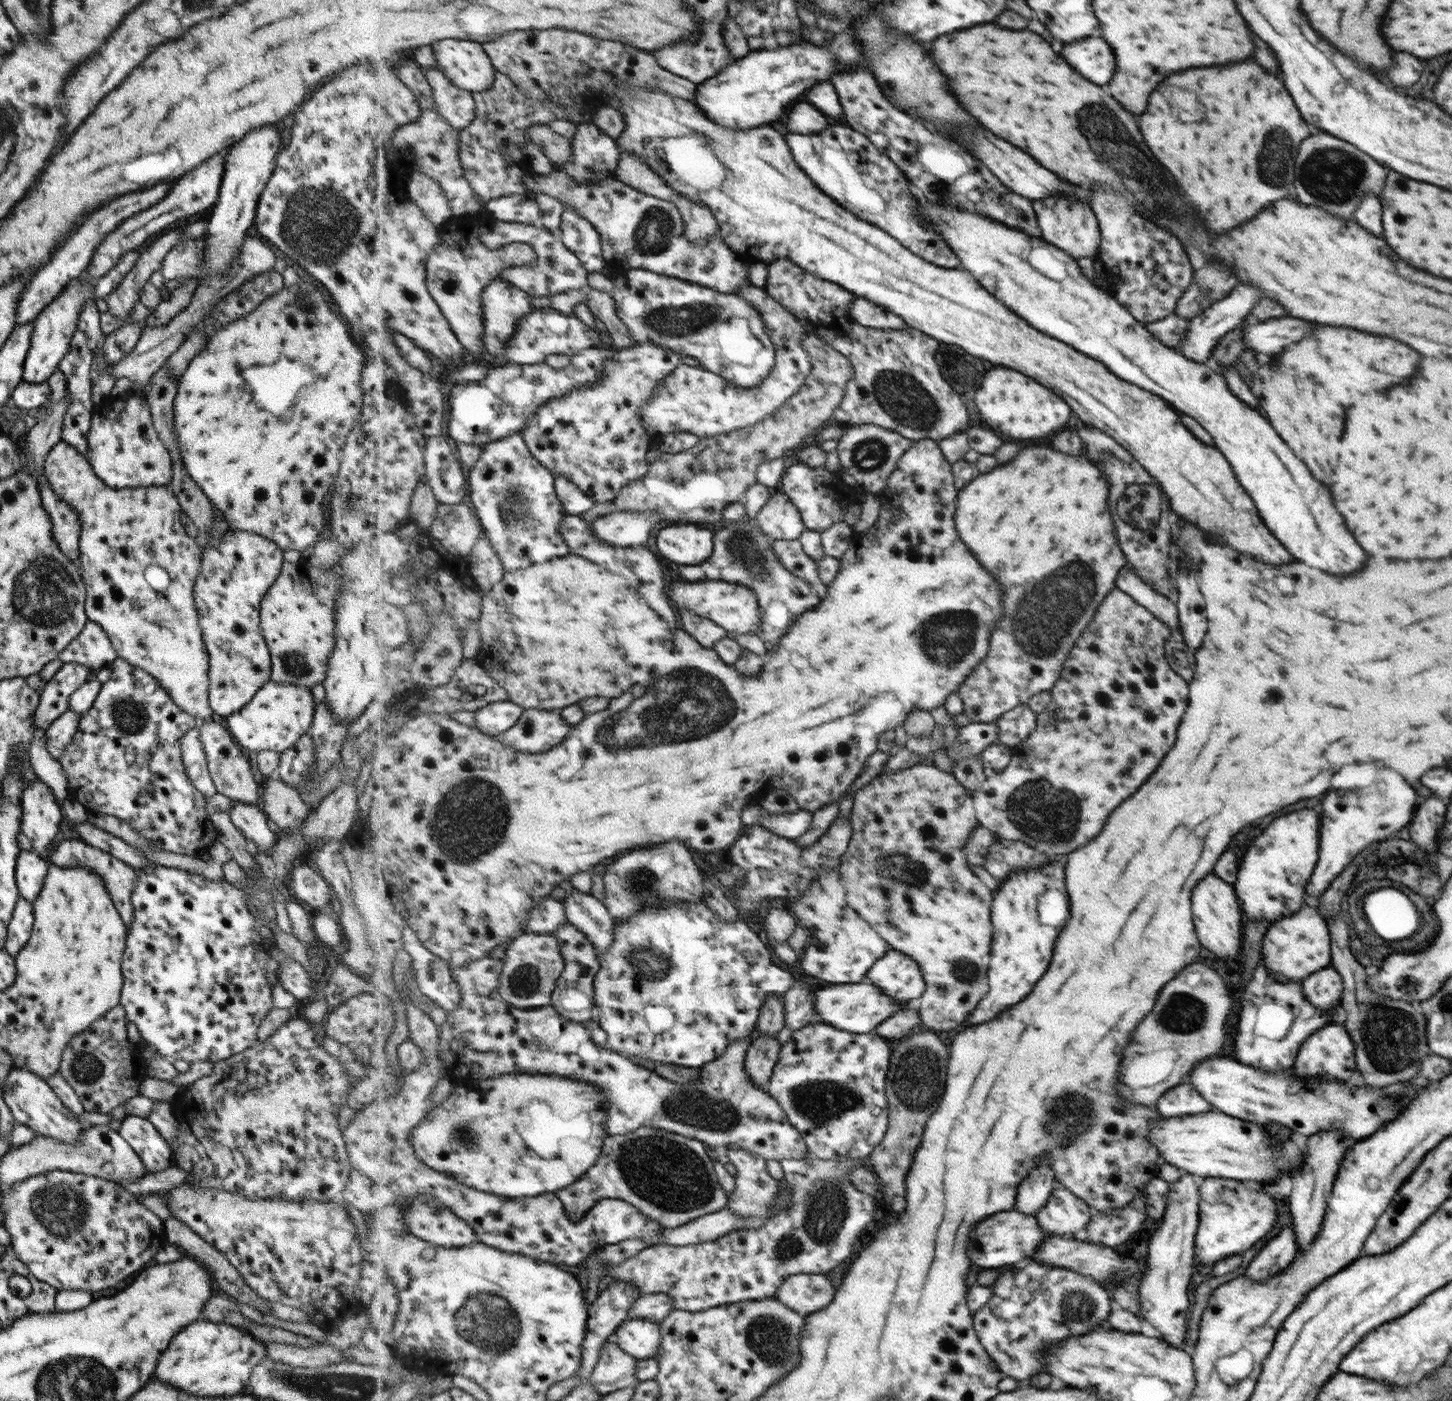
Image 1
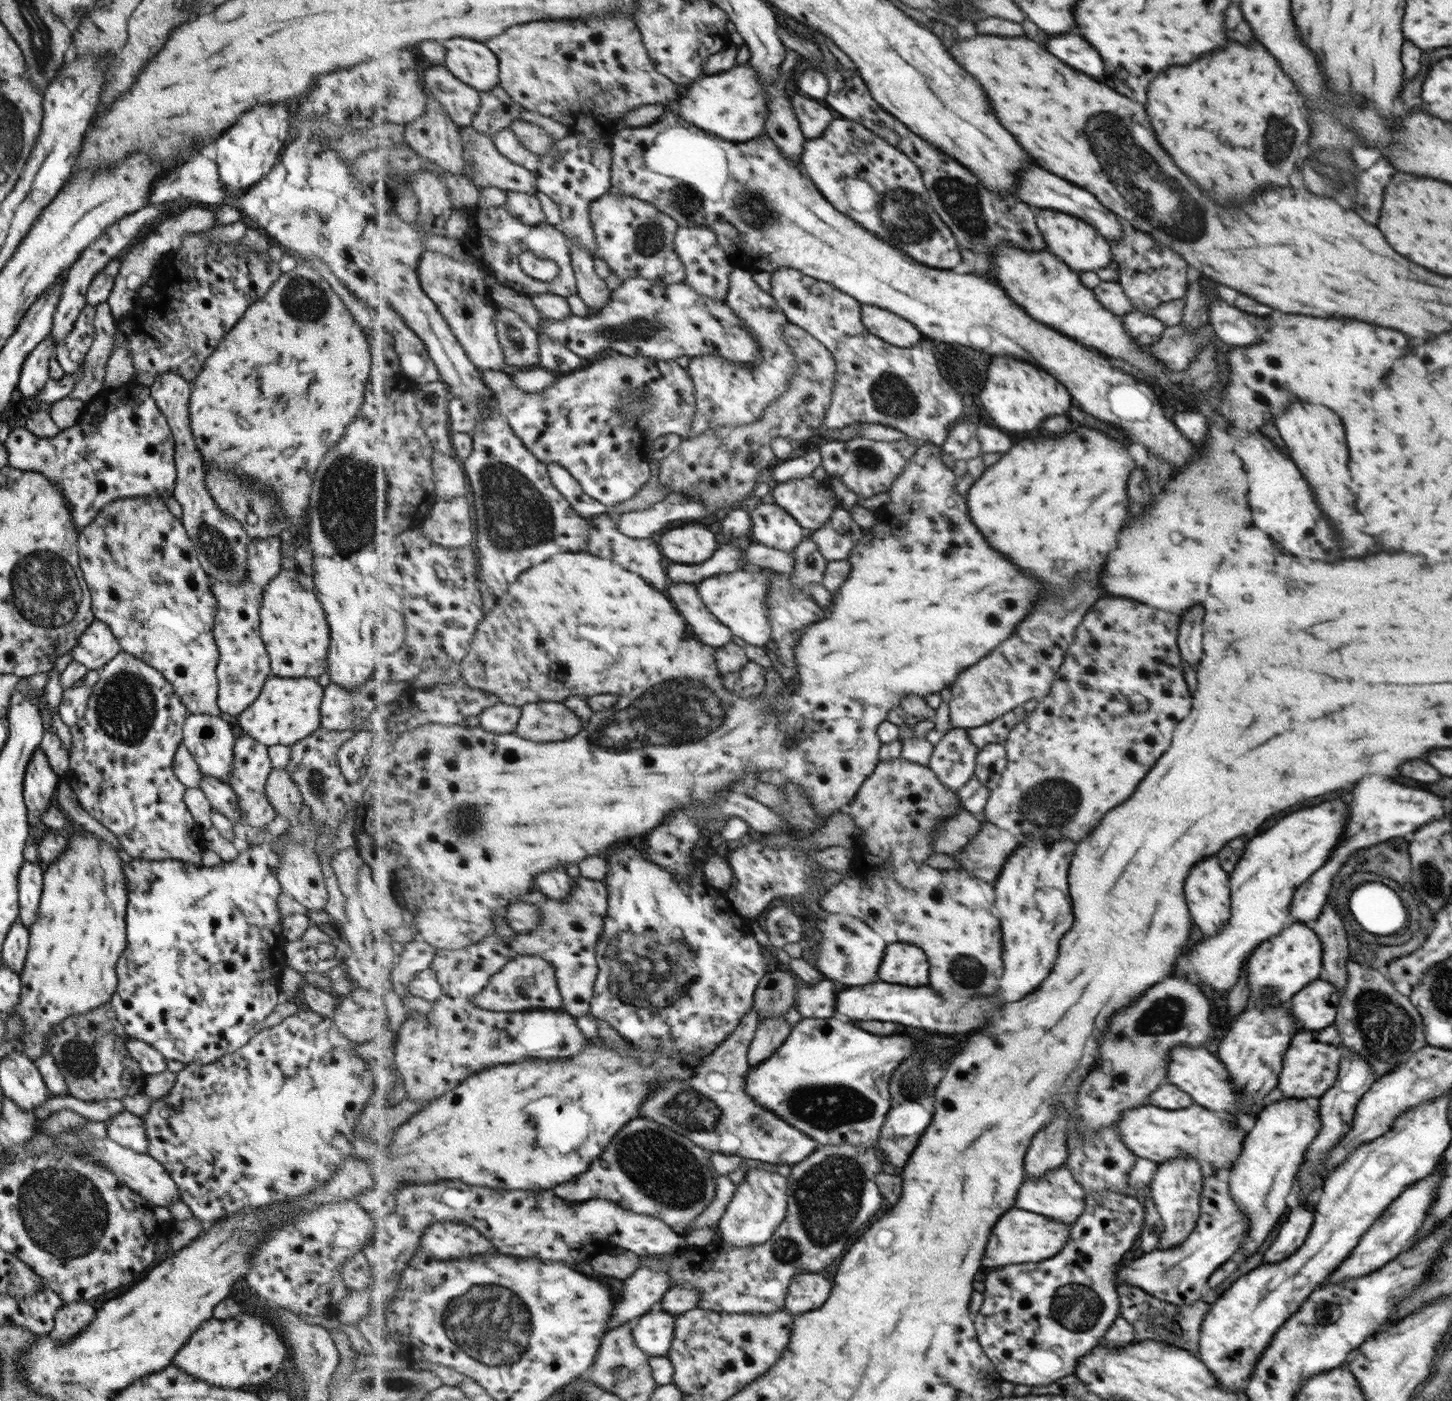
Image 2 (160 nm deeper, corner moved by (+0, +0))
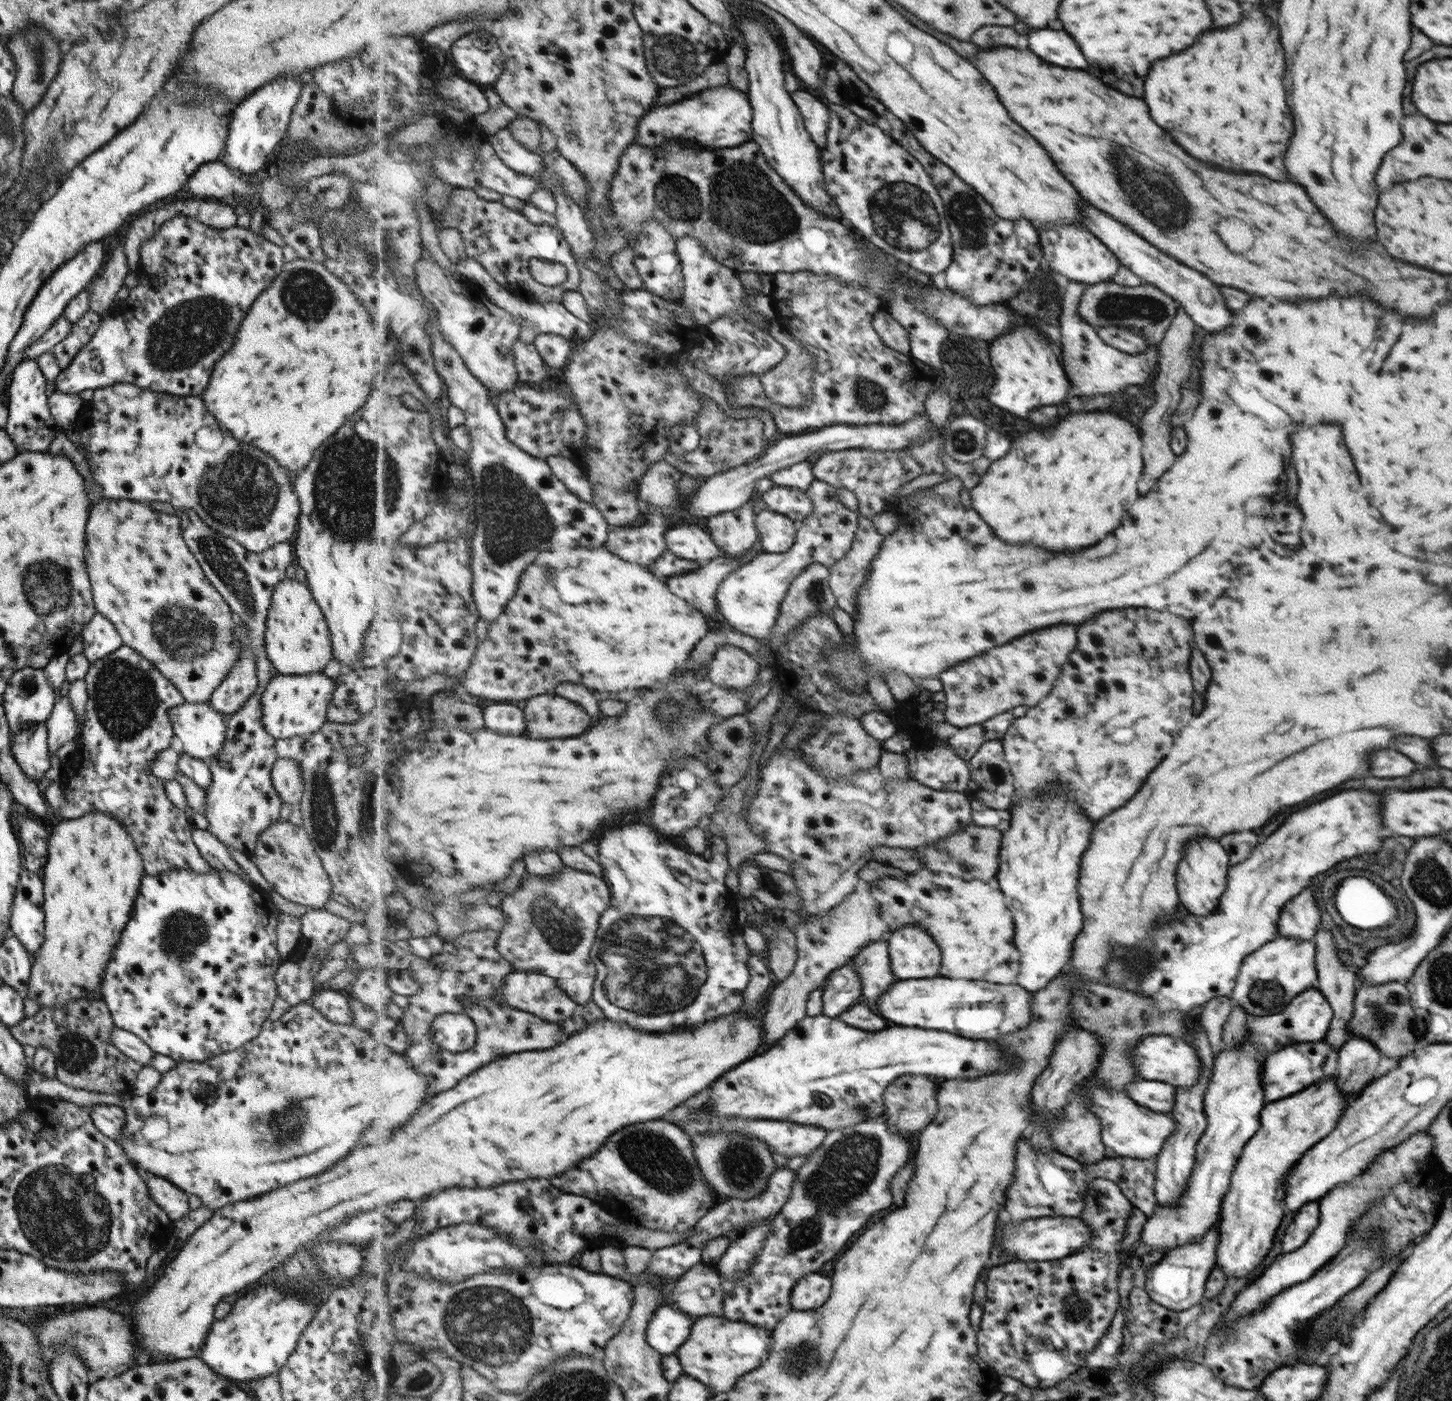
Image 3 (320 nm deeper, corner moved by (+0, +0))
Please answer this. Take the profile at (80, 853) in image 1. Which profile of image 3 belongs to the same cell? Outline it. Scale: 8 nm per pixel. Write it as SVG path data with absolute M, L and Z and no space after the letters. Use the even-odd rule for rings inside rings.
M20 807L13 812L13 821L19 844L23 847L23 852L35 856L46 856L48 836L44 834L42 828L29 813Z

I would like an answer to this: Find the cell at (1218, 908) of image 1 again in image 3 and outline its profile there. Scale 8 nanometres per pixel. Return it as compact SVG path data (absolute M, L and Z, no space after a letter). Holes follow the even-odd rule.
M1193 838L1187 842L1183 852L1183 862L1179 862L1179 903L1184 911L1205 916L1218 909L1222 893L1226 890L1229 875L1229 854L1218 840L1211 838Z

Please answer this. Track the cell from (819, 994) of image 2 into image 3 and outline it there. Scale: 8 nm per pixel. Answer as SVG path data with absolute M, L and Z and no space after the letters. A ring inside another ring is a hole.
M847 964L831 973L823 989L823 1015L838 1018L857 1002L863 1002L864 984L853 965Z

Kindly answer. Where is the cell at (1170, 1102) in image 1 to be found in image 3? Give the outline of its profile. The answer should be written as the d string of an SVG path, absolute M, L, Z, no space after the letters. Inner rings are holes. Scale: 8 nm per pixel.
M1135 1079L1130 1082L1124 1092L1139 1106L1166 1114L1174 1106L1177 1088L1170 1083Z

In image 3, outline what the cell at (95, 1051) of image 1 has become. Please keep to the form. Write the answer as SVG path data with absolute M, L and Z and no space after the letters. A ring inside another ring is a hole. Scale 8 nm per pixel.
M71 999L55 1008L40 1007L30 1017L24 1017L15 1026L7 1026L11 1038L19 1045L43 1047L51 1051L55 1057L54 1077L67 1086L109 1095L122 1095L129 1092L136 1079L137 1073L142 1069L137 1061L127 1058L121 1051L111 1044L110 1030L115 1027L110 1012L105 1003L100 1000Z

